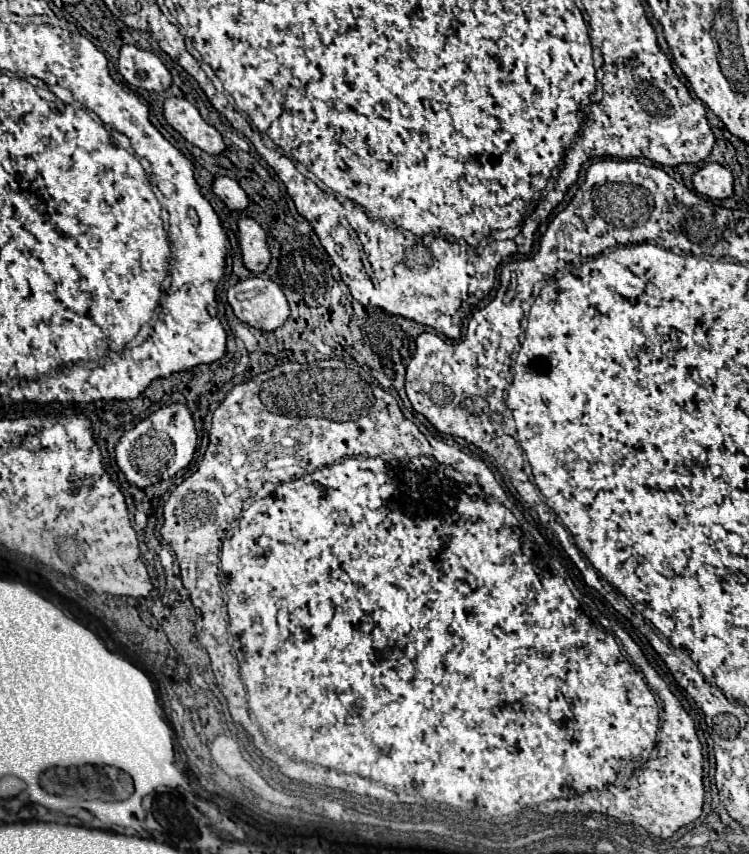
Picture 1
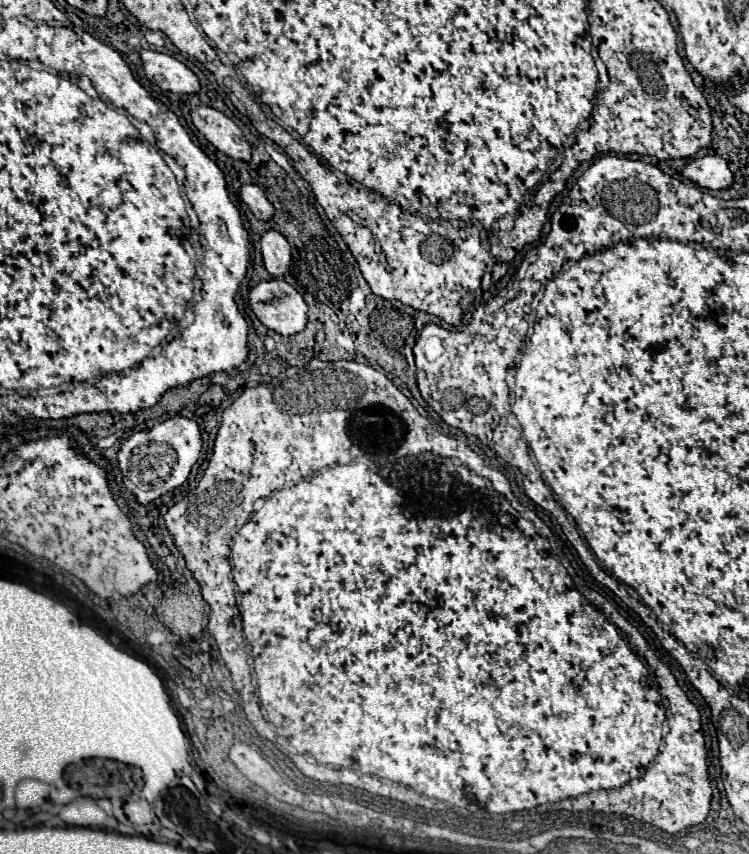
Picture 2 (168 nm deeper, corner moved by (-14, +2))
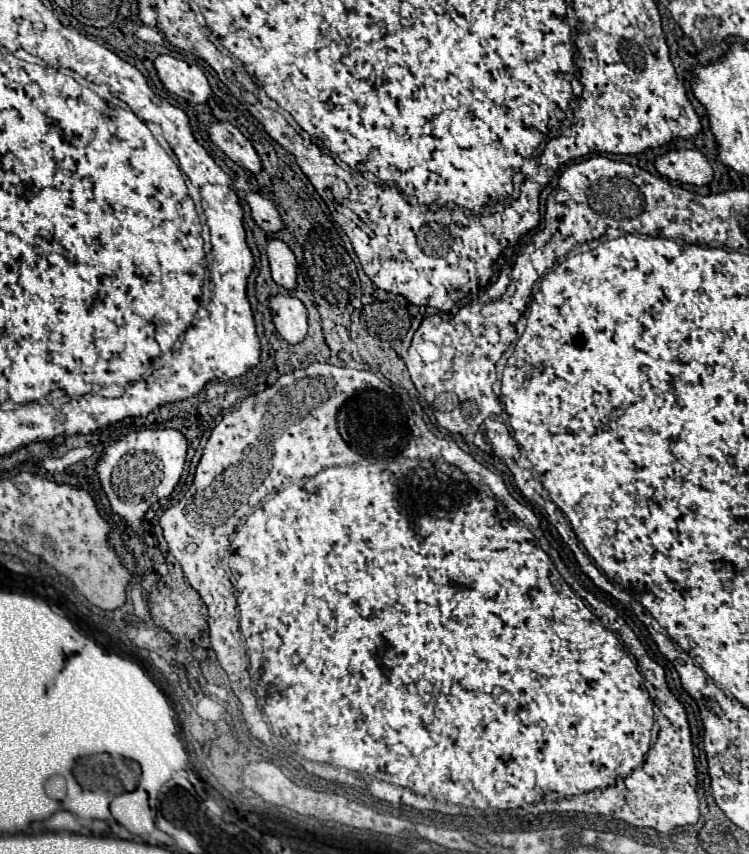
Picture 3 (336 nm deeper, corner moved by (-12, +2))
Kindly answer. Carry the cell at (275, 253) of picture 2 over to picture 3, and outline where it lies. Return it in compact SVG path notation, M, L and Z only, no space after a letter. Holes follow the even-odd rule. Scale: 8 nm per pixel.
M270 240L268 260L270 260L274 282L284 286L286 290L294 290L296 288L296 260L290 248L282 240Z

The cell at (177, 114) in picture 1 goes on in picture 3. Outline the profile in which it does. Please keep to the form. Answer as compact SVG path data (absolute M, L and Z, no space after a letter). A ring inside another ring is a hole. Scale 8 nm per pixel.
M216 122L210 126L208 130L210 134L210 140L214 144L218 144L228 158L232 158L238 166L258 174L262 170L262 164L260 164L260 158L254 150L254 146L250 144L250 140L232 124L228 122Z

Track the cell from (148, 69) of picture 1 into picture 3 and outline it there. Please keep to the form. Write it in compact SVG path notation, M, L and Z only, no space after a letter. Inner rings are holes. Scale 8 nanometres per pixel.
M158 56L154 60L154 66L162 84L170 92L196 104L204 104L210 98L210 84L196 64L188 64L172 56Z

